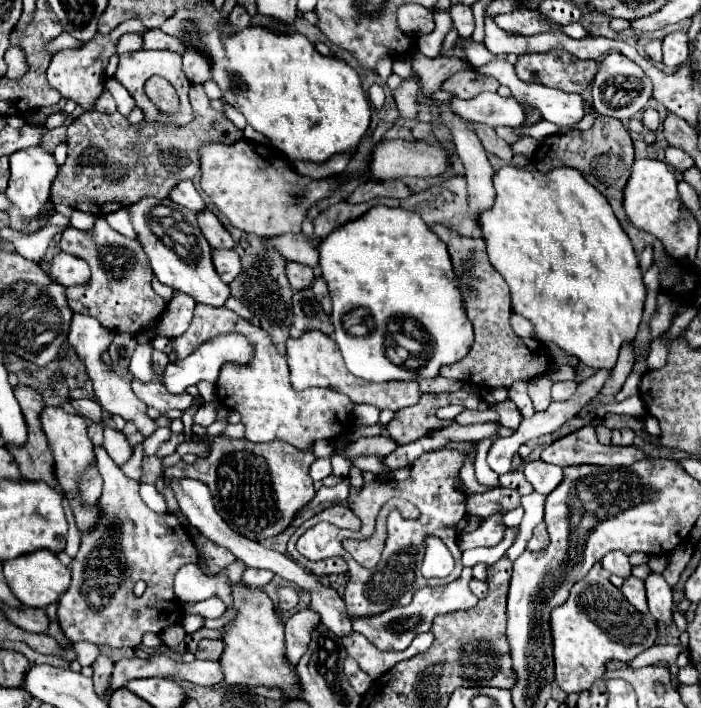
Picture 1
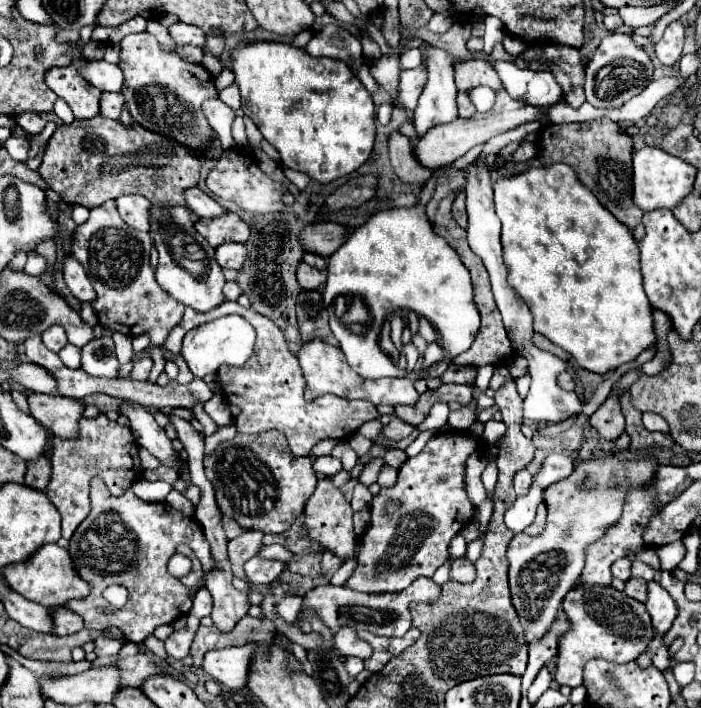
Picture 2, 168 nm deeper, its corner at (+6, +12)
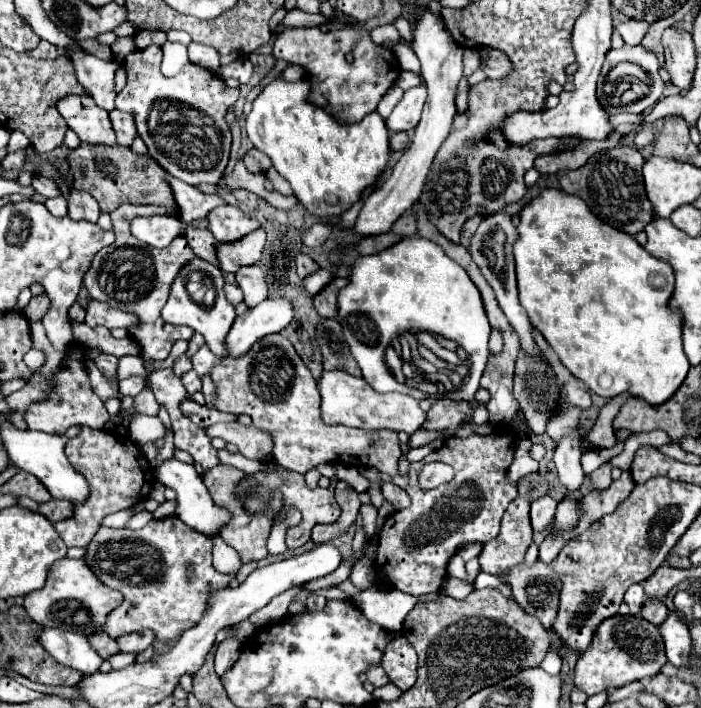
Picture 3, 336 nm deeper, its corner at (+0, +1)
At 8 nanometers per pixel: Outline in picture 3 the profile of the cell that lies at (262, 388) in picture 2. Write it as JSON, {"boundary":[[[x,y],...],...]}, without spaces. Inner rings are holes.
{"boundary":[[[280,333],[262,337],[260,347],[252,347],[242,359],[225,359],[218,369],[214,369],[212,381],[214,381],[216,393],[218,393],[216,407],[226,413],[246,413],[252,417],[254,427],[270,433],[270,437],[274,441],[272,455],[280,465],[284,465],[296,473],[306,473],[316,465],[342,461],[346,465],[356,465],[356,467],[372,465],[390,477],[398,475],[398,459],[402,453],[398,447],[398,443],[400,443],[398,433],[394,433],[390,429],[362,431],[362,429],[354,429],[354,427],[346,427],[346,425],[322,423],[320,411],[318,411],[316,379],[310,375],[310,371],[298,357],[292,343],[286,337],[282,337]]]}

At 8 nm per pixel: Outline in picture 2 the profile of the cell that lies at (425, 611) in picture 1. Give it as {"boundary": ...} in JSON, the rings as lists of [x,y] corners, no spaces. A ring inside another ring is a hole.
{"boundary":[[[418,578],[406,590],[392,592],[392,594],[362,594],[346,586],[322,584],[304,596],[304,606],[314,606],[322,622],[334,630],[338,626],[350,626],[354,630],[362,628],[378,636],[404,636],[412,626],[408,604],[410,602],[436,602],[438,596],[440,596],[440,586],[434,584],[432,578]]]}

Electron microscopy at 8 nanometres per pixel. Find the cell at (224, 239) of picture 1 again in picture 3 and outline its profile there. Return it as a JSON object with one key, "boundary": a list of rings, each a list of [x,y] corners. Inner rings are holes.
{"boundary":[[[256,229],[250,235],[244,235],[242,239],[238,239],[238,241],[220,243],[216,247],[220,269],[224,273],[234,273],[234,271],[238,271],[238,267],[258,263],[260,255],[262,255],[264,241],[266,241],[264,231]]]}

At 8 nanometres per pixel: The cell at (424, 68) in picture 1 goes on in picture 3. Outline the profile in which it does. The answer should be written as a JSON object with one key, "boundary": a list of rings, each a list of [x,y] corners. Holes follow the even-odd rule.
{"boundary":[[[420,83],[418,87],[412,87],[404,93],[402,101],[394,107],[390,117],[386,119],[386,127],[392,131],[408,131],[418,125],[422,107],[426,101],[426,85]]]}

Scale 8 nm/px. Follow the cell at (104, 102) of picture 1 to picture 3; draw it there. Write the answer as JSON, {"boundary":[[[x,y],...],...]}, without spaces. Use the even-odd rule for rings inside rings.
{"boundary":[[[112,109],[112,111],[110,111],[110,121],[112,121],[112,125],[114,125],[118,143],[130,147],[132,141],[134,141],[134,137],[138,135],[138,133],[136,133],[136,125],[134,125],[134,117],[132,117],[130,113]]]}

